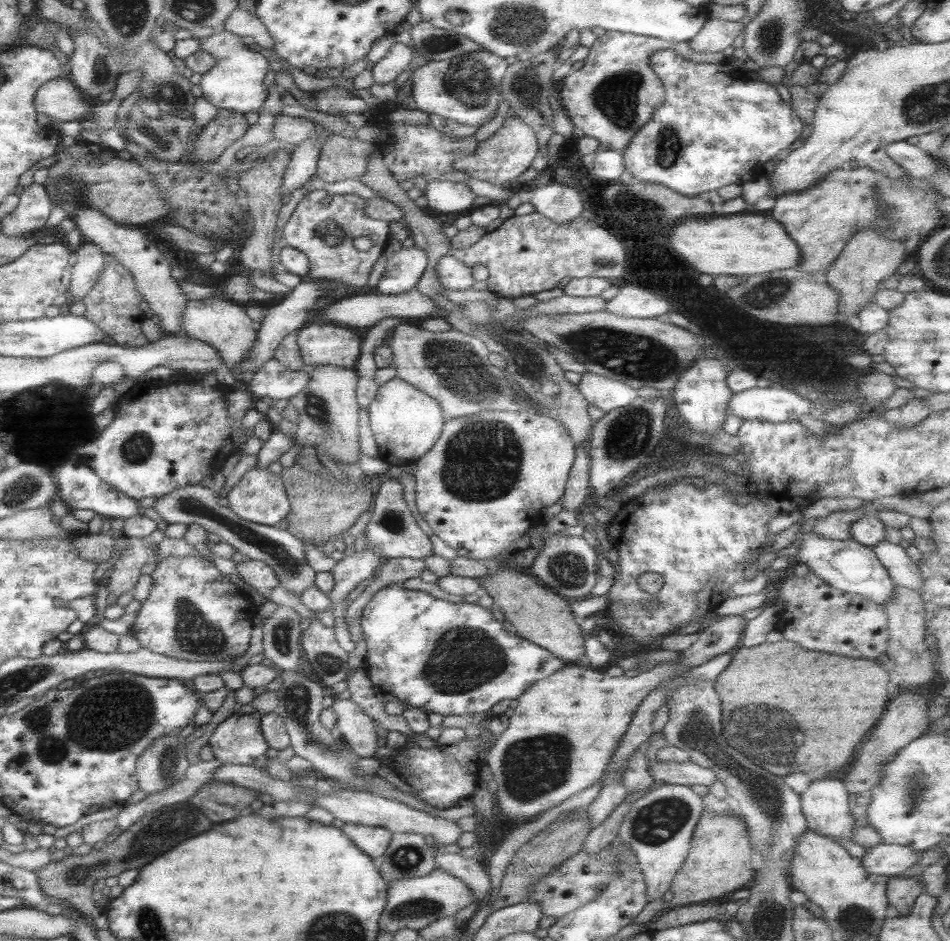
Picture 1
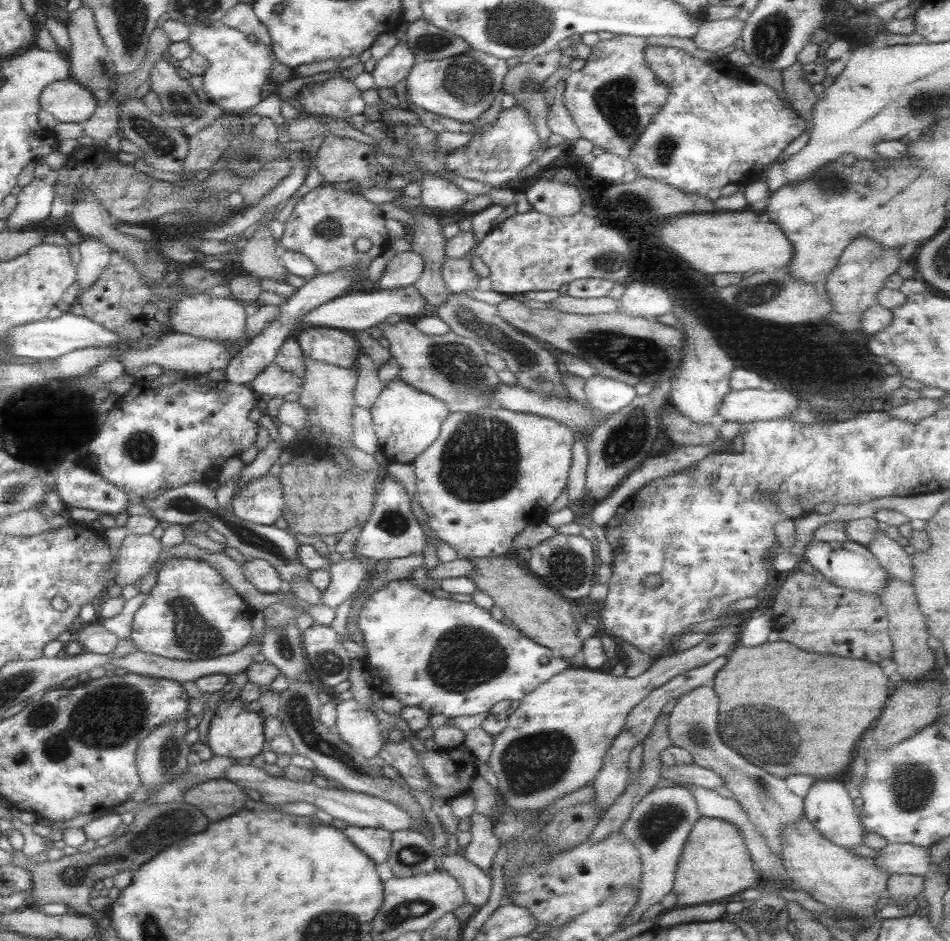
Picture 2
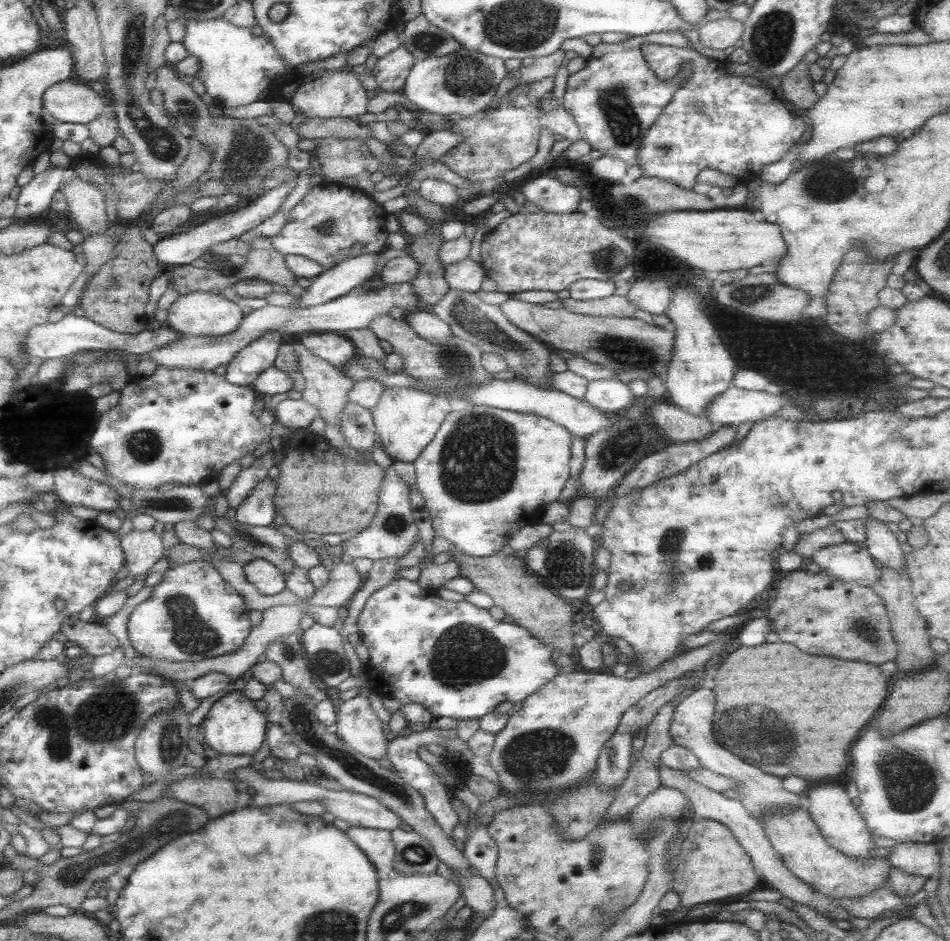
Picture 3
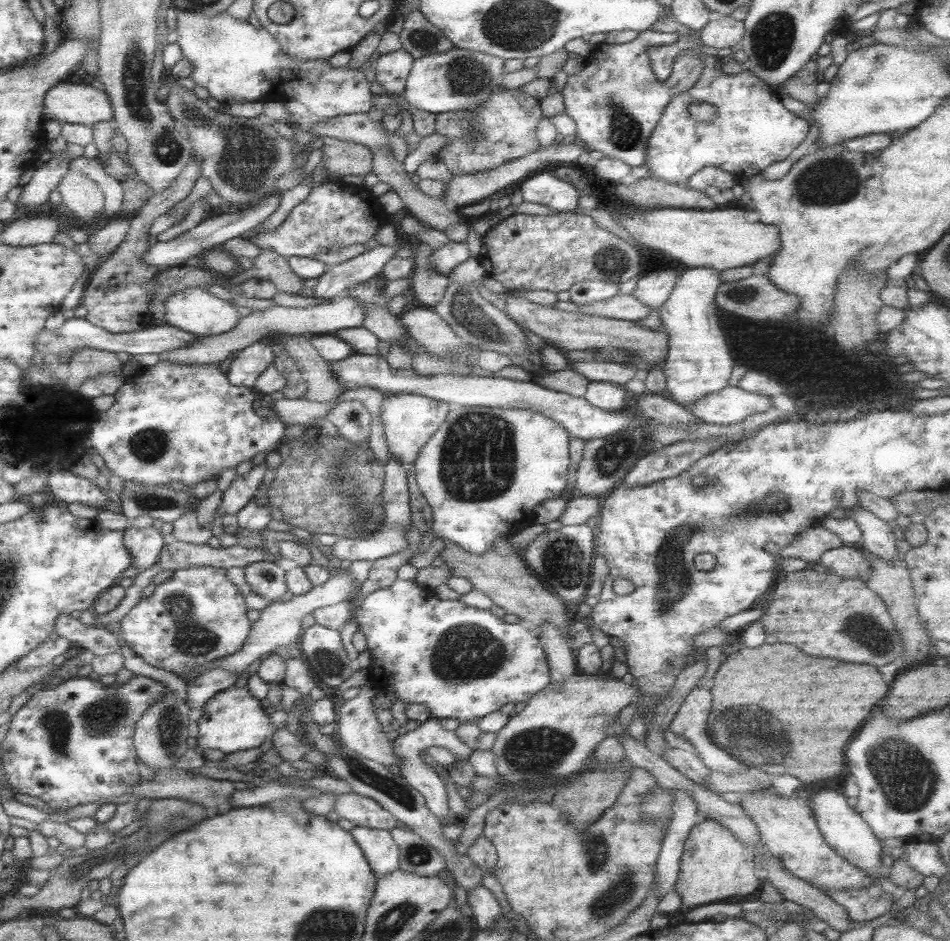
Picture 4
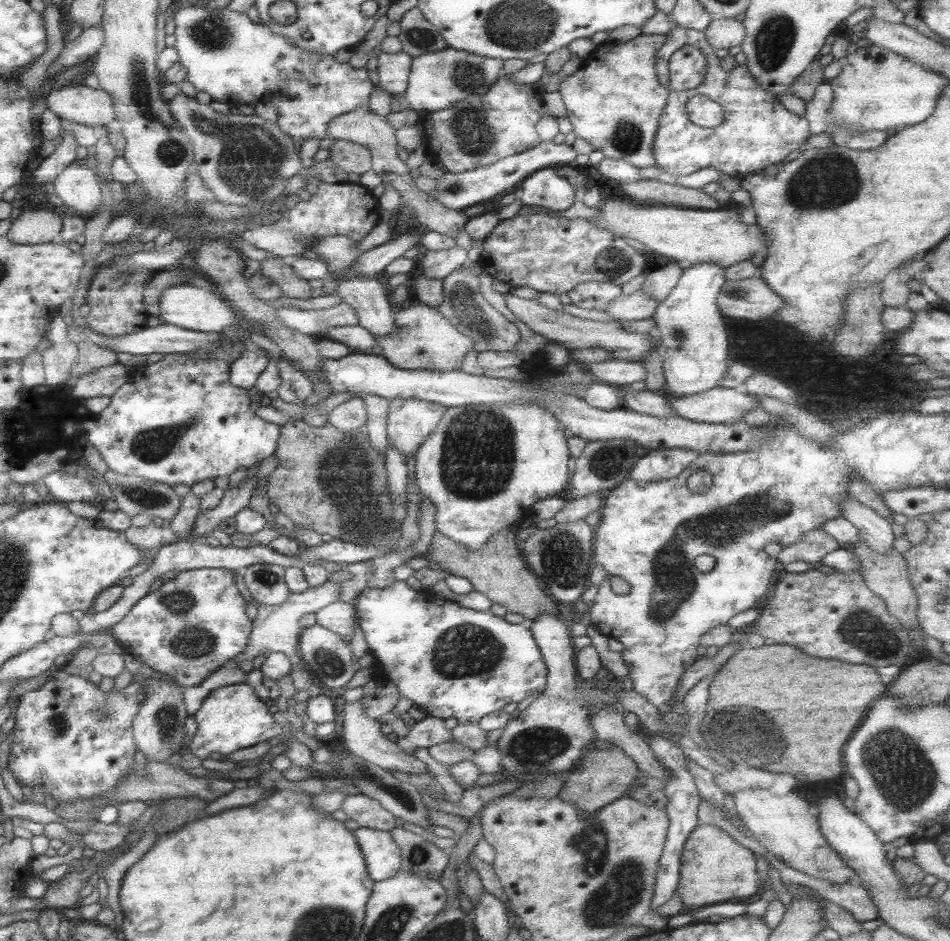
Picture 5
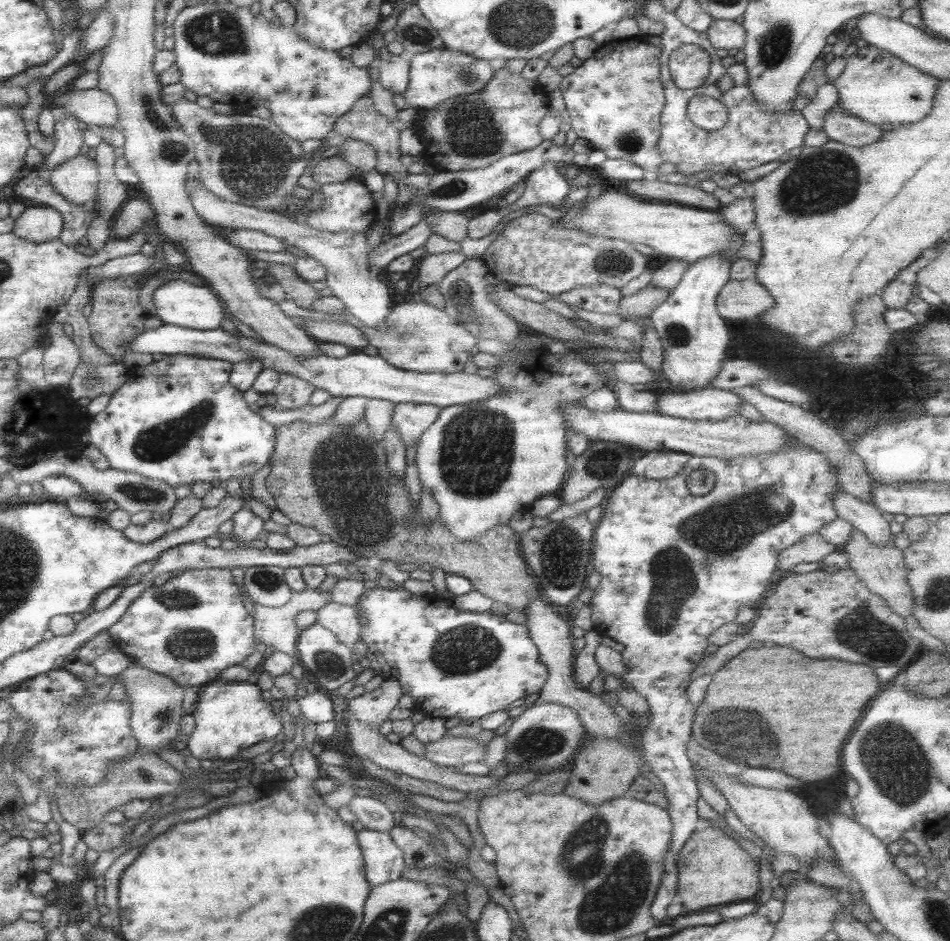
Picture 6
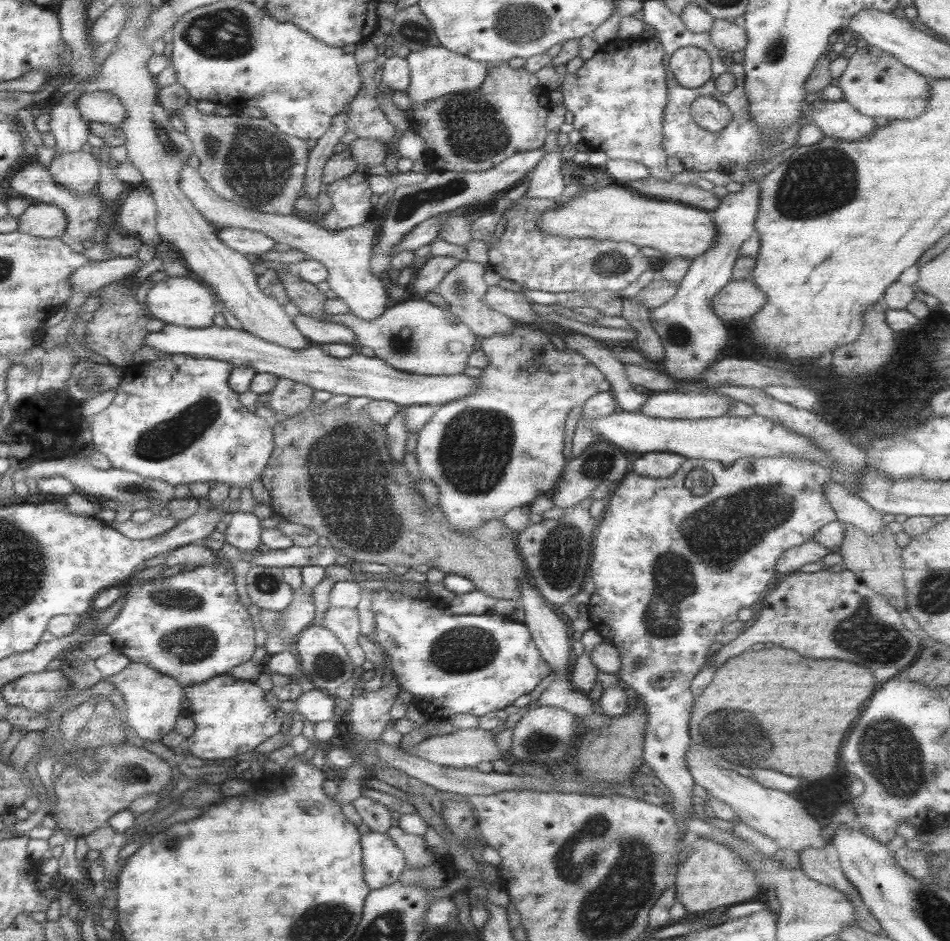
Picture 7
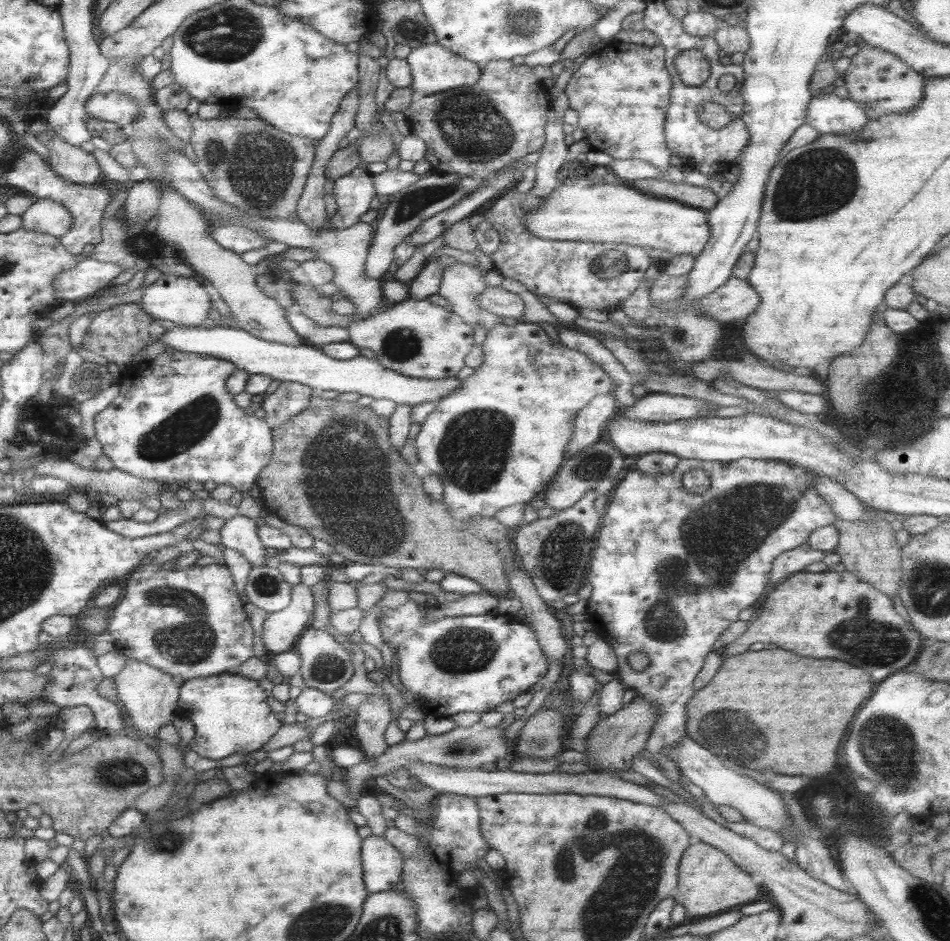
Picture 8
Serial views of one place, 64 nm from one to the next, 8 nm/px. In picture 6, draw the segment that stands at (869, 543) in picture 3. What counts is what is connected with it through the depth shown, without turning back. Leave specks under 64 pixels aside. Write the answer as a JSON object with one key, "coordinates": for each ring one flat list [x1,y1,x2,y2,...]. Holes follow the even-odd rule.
{"coordinates":[[842,490,832,495,832,502,837,518,854,526,856,531,864,533,878,547,884,547,888,541,893,540,889,522,884,518,883,512,872,503,862,501]]}

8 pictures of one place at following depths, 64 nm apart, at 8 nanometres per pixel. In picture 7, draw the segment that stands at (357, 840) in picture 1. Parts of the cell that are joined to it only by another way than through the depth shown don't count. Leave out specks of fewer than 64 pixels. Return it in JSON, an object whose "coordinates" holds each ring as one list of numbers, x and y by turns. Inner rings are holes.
{"coordinates":[[370,831,360,838,364,878,370,890,394,884,407,869,402,850,386,833]]}

